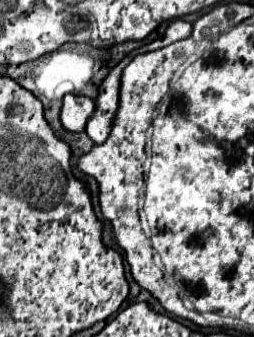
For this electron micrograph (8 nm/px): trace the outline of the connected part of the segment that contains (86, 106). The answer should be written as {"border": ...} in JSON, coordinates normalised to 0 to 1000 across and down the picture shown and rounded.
{"border":[[[272,276],[272,282],[256,282],[256,300],[240,312],[240,335],[232,335],[240,371],[264,389],[327,389],[366,323],[374,323],[366,294]]]}

